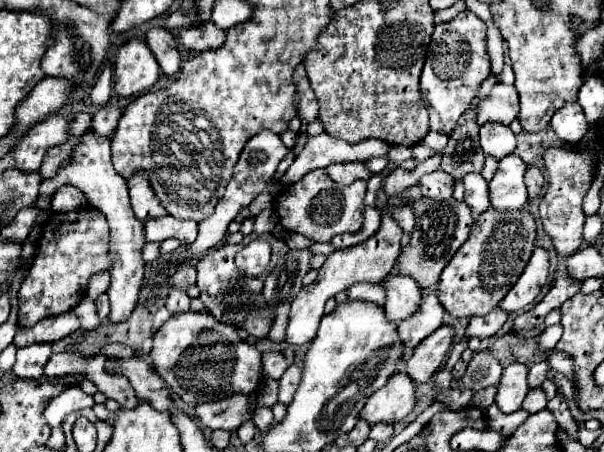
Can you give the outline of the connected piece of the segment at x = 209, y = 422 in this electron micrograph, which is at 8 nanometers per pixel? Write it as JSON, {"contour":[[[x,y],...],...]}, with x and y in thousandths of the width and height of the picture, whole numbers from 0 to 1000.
{"contour":[[[386,874],[382,883],[366,883],[356,892],[339,892],[323,900],[323,923],[333,940],[346,949],[389,954],[402,931],[416,927],[422,896],[409,892],[402,874]]]}

